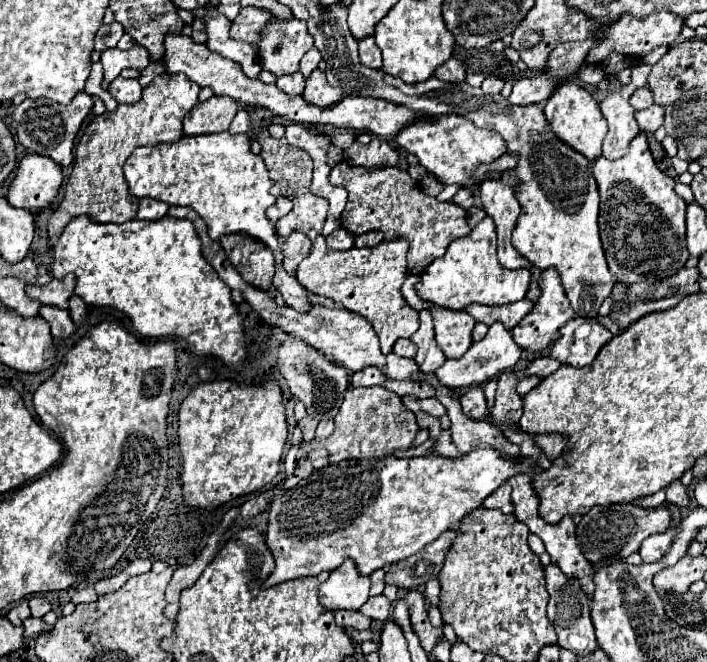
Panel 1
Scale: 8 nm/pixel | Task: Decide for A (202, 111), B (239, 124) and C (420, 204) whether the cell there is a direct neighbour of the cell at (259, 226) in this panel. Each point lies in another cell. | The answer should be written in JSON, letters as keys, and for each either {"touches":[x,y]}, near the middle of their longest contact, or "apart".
{"A":{"touches":[206,133]},"B":{"touches":[237,133]},"C":"apart"}

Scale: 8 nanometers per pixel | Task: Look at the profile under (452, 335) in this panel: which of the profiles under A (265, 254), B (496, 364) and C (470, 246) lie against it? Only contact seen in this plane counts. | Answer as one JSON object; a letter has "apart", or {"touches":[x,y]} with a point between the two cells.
{"A":"apart","B":{"touches":[462,355]},"C":{"touches":[449,308]}}

